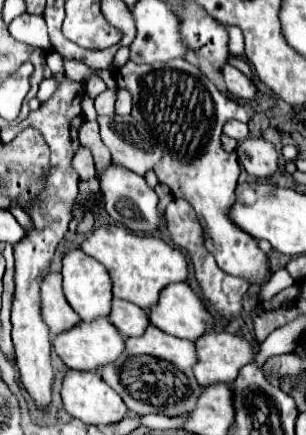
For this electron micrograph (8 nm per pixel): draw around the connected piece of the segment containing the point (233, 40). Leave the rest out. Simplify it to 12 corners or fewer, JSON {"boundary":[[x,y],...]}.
{"boundary":[[237,27],[229,29],[229,51],[243,55],[243,33]]}

